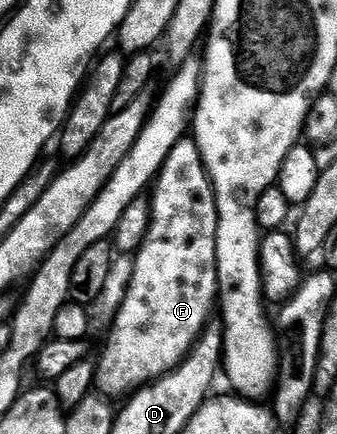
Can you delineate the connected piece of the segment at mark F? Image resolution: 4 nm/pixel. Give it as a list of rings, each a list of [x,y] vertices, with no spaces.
[[[187,136],[169,152],[154,183],[151,229],[134,255],[135,275],[127,286],[127,299],[115,314],[111,335],[103,346],[103,355],[97,358],[97,390],[100,395],[130,395],[156,378],[171,373],[195,349],[196,342],[208,329],[211,309],[216,309],[219,298],[217,272],[217,200],[211,177],[203,163],[197,144]]]

